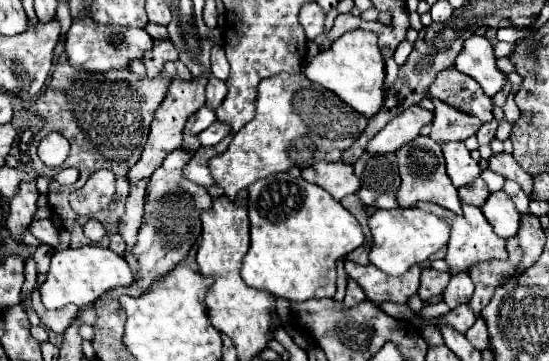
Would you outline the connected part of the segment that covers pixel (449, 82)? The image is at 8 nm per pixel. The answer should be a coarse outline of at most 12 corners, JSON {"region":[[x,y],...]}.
{"region":[[446,68],[428,98],[492,120],[492,98],[456,68]]}

